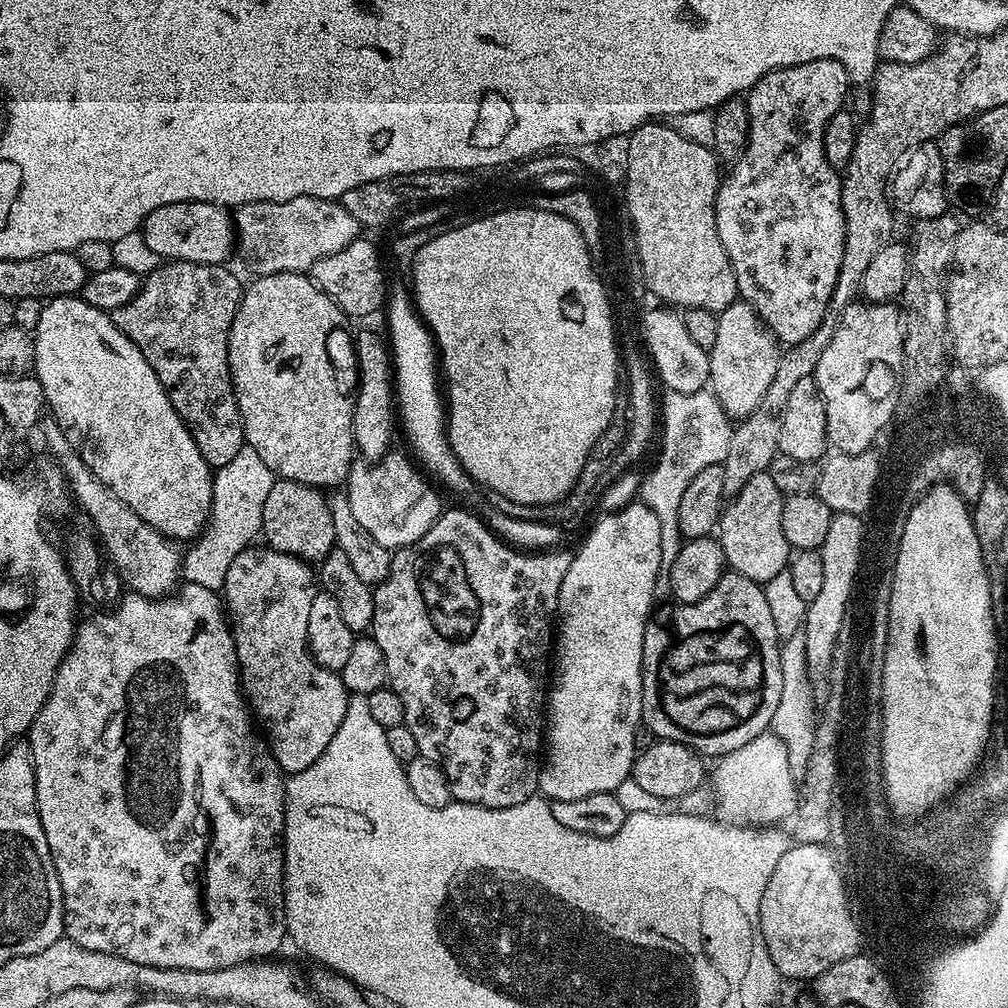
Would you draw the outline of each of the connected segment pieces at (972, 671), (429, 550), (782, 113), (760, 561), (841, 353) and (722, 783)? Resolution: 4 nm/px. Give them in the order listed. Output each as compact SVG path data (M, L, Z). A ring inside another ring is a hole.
M956 489L950 492L937 490L937 492L932 492L932 497L929 500L924 500L924 505L917 508L915 514L908 519L908 533L906 534L906 539L902 542L902 547L899 549L900 568L897 568L898 586L893 591L892 596L892 644L886 646L886 662L884 663L884 761L878 764L878 771L884 775L884 796L888 799L889 806L900 816L920 818L924 809L928 808L928 804L932 804L932 800L936 800L936 796L944 796L944 792L948 792L948 788L954 787L954 781L962 778L964 772L970 770L968 763L971 762L972 756L976 756L979 732L984 732L984 724L988 724L988 680L992 680L992 636L988 636L988 588L984 588L984 572L980 572L980 562L986 554L980 547L980 542L975 537L969 505L965 502L963 497L957 495Z
M452 508L441 511L440 517L434 522L434 526L430 526L430 530L426 530L426 534L422 534L422 538L418 538L418 542L414 542L405 548L398 548L392 552L392 561L390 562L390 570L388 577L381 580L375 585L372 593L372 601L374 602L374 618L370 629L371 639L376 641L378 650L382 650L382 658L386 658L386 674L388 675L387 687L394 690L394 694L398 694L398 698L402 698L402 710L404 711L404 725L410 730L410 734L414 734L414 742L416 743L417 753L423 759L429 760L431 764L436 764L448 779L448 785L452 791L453 801L461 804L476 804L480 808L505 808L506 806L518 806L518 802L526 802L532 796L537 795L538 785L540 782L540 769L542 767L542 729L546 724L546 685L550 680L550 649L554 644L554 617L558 612L560 603L560 587L562 586L562 578L566 574L566 570L570 570L570 562L573 553L560 552L561 550L545 550L542 552L529 552L513 548L510 544L505 544L483 519L479 520L472 512L467 512L464 508Z
M822 58L821 60L811 60L810 62L802 62L798 66L786 66L774 70L770 74L766 74L762 78L758 78L758 82L753 88L748 89L746 93L746 103L748 105L748 141L744 143L744 148L740 151L740 156L737 160L731 161L729 170L727 169L726 175L721 179L720 189L716 195L716 225L718 226L718 238L722 242L722 250L726 250L726 258L730 258L730 266L734 270L734 278L736 279L736 290L739 299L750 305L757 314L764 320L764 325L770 329L772 335L776 337L781 345L791 346L802 342L810 336L818 328L820 324L825 323L827 312L830 312L830 305L832 303L832 295L834 294L834 286L838 282L838 270L842 266L842 254L844 253L844 235L846 234L846 226L844 225L844 212L840 208L840 186L842 183L841 173L834 166L830 166L830 162L826 162L826 154L822 150L822 138L826 130L826 122L835 114L845 107L844 95L847 94L848 88L850 89L850 81L848 79L848 69L842 66L842 62L831 60L830 58Z
M768 471L759 472L731 497L732 505L723 509L718 521L718 539L727 567L761 586L767 585L767 580L774 579L779 572L781 575L788 567L790 549L786 534L782 534L784 498Z
M853 302L839 313L840 321L835 321L830 342L818 358L814 379L820 397L826 406L826 434L830 428L878 428L885 420L889 402L884 397L894 390L898 383L898 369L903 358L903 326L901 309L895 303Z
M766 731L761 734L758 738L750 738L750 742L746 742L746 746L738 746L738 750L730 750L730 754L719 757L715 761L716 769L711 769L710 772L710 784L712 780L712 792L716 795L716 812L715 815L719 817L721 821L730 824L739 824L741 826L779 826L785 817L789 817L793 813L794 808L797 804L798 792L796 792L796 784L792 781L792 762L788 758L790 757L789 749L776 738L771 731Z

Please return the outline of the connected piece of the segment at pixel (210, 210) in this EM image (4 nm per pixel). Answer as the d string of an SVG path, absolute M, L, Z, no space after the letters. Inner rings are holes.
M174 202L166 206L158 206L142 225L145 242L165 261L185 260L195 264L224 264L228 255L234 252L234 220L227 207L210 202Z

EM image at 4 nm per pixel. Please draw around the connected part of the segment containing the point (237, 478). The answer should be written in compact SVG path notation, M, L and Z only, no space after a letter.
M247 444L213 473L209 522L205 530L181 557L180 575L185 583L203 586L212 591L223 589L226 572L234 558L249 547L263 531L262 513L267 495L276 479L258 452Z

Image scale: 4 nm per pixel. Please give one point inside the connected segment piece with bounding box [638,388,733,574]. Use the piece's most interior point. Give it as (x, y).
(695, 430)

